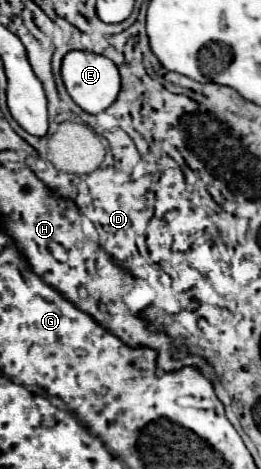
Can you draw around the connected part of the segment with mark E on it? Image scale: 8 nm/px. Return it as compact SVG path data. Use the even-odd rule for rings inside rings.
M70 51L62 59L62 81L64 81L68 95L86 113L102 113L104 109L108 109L116 101L116 97L120 93L118 67L108 57L88 53L88 51Z

